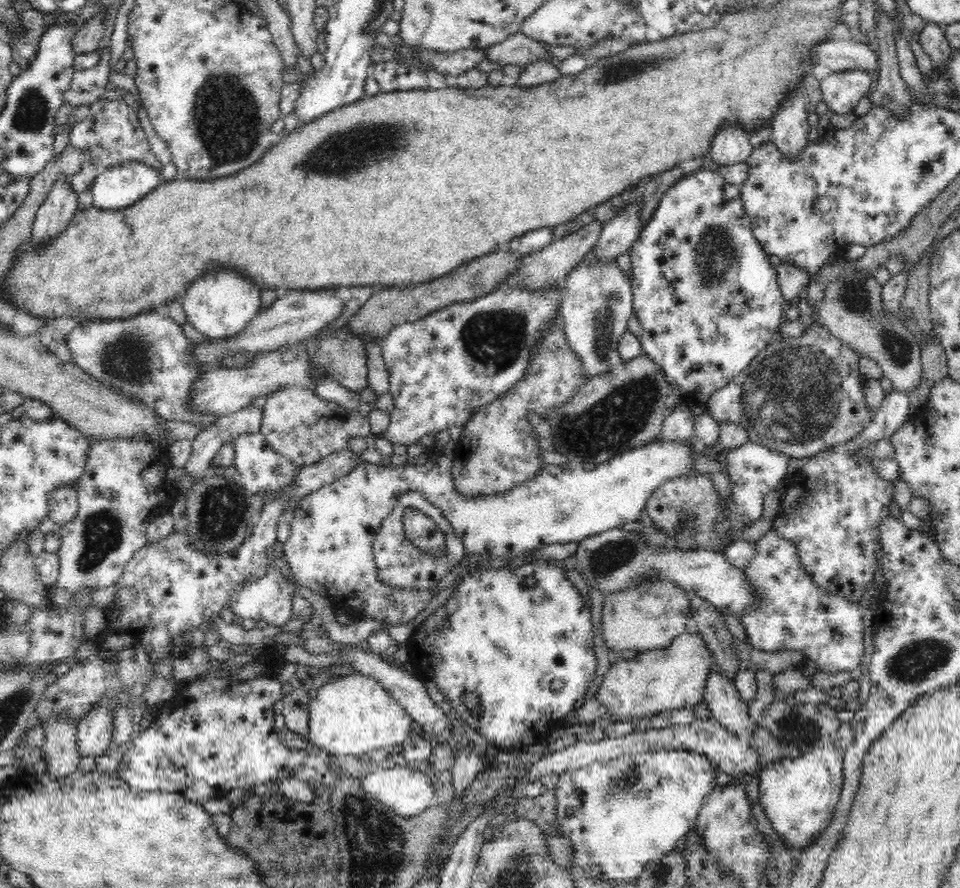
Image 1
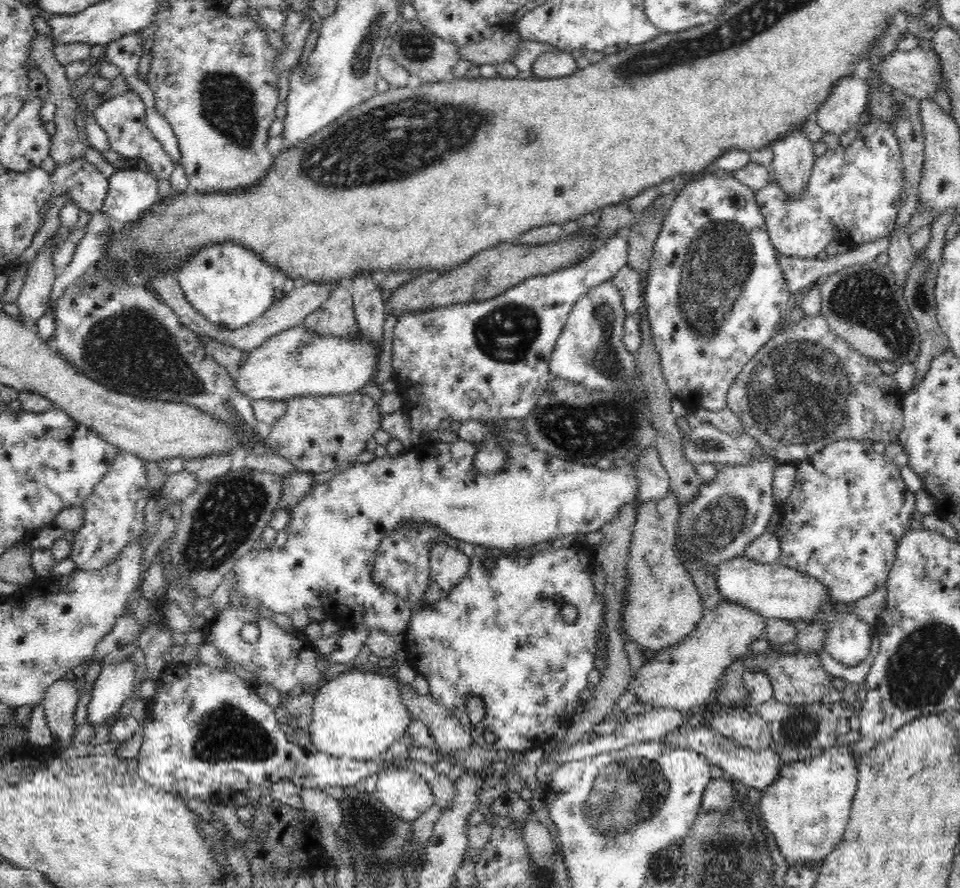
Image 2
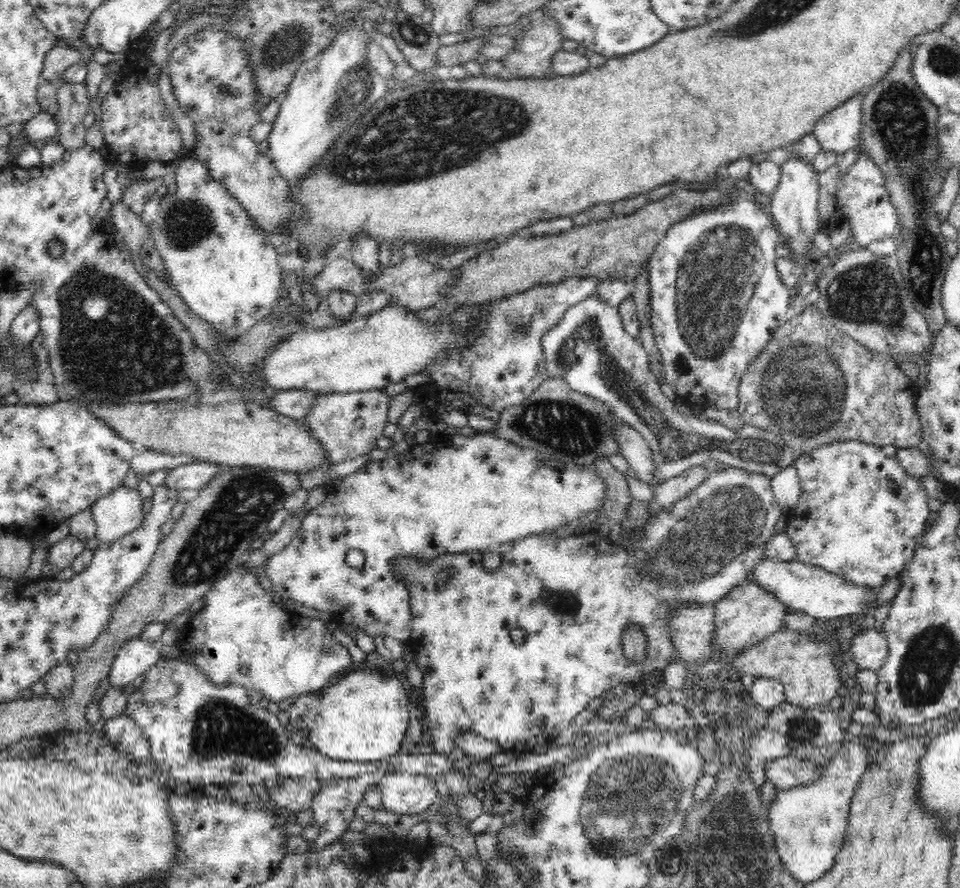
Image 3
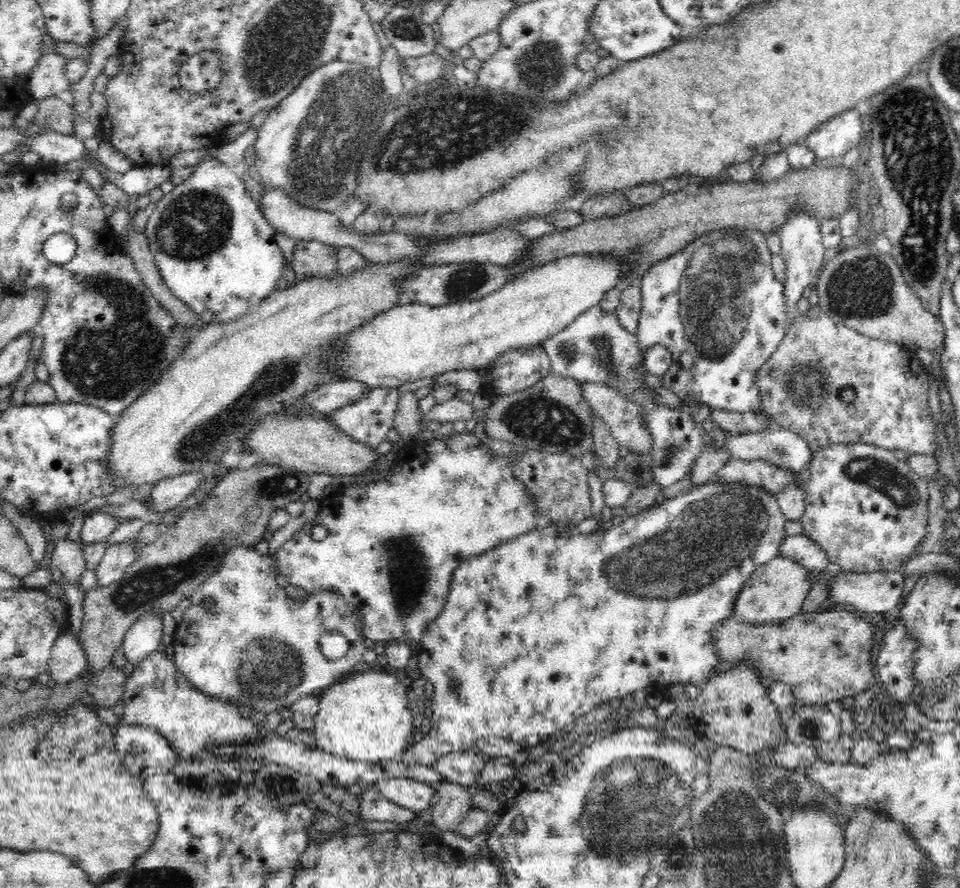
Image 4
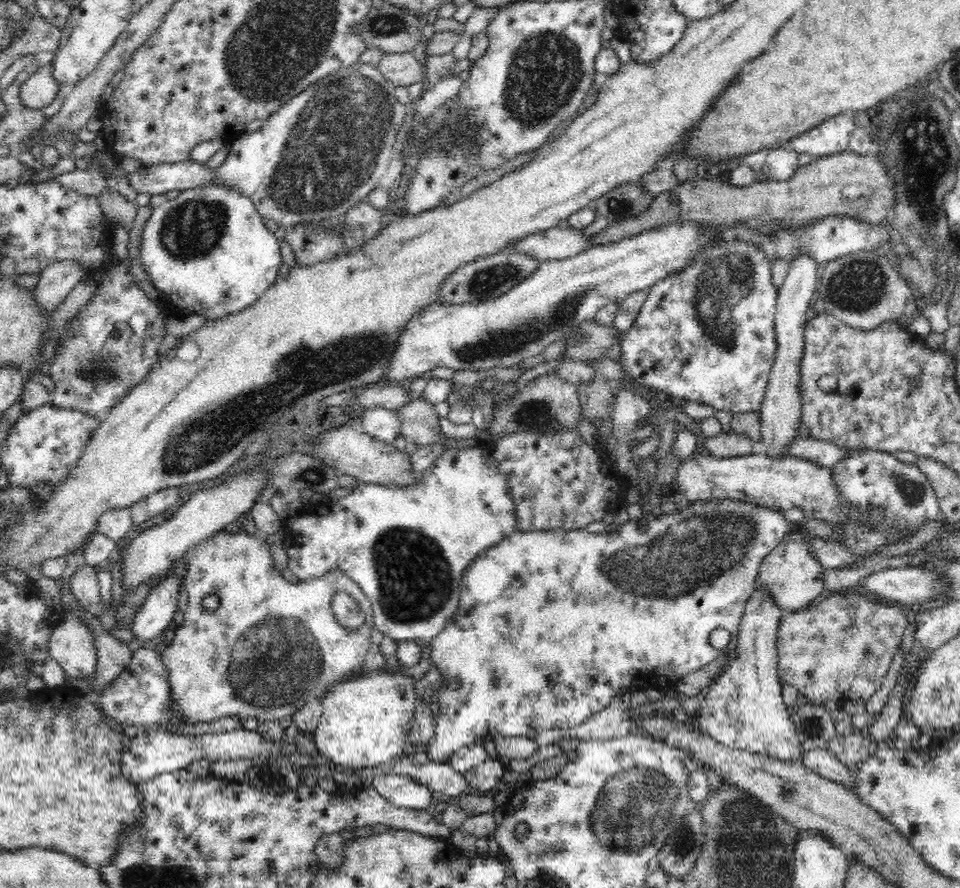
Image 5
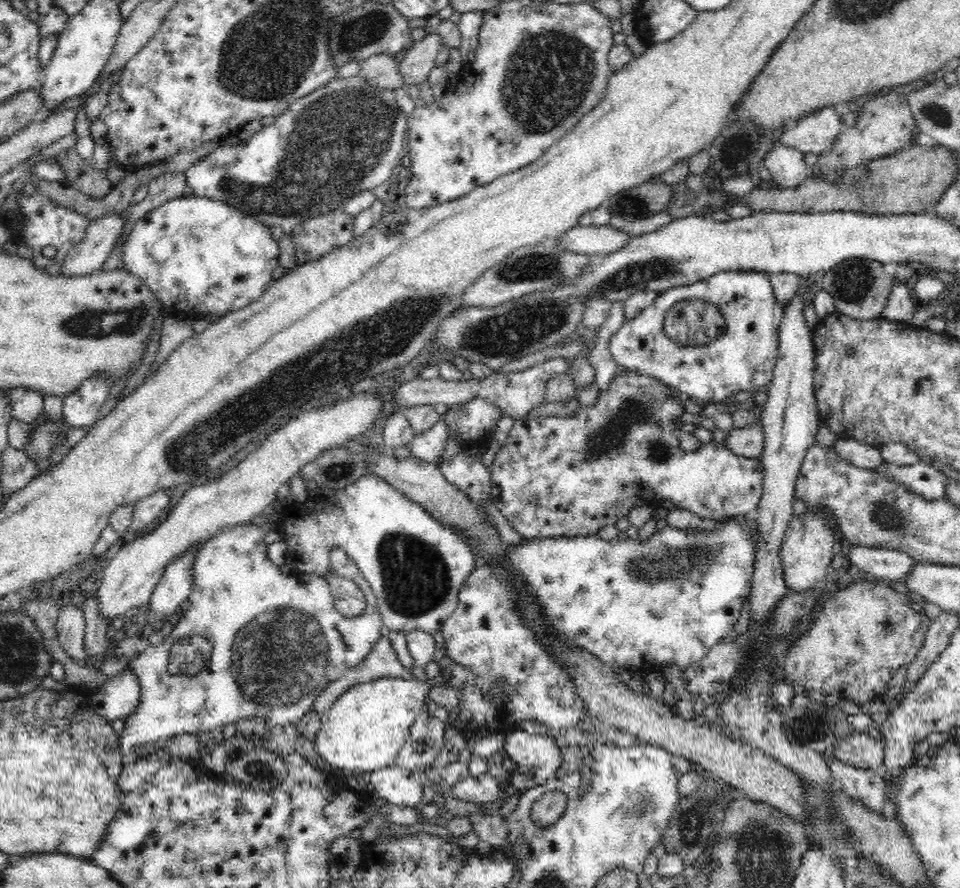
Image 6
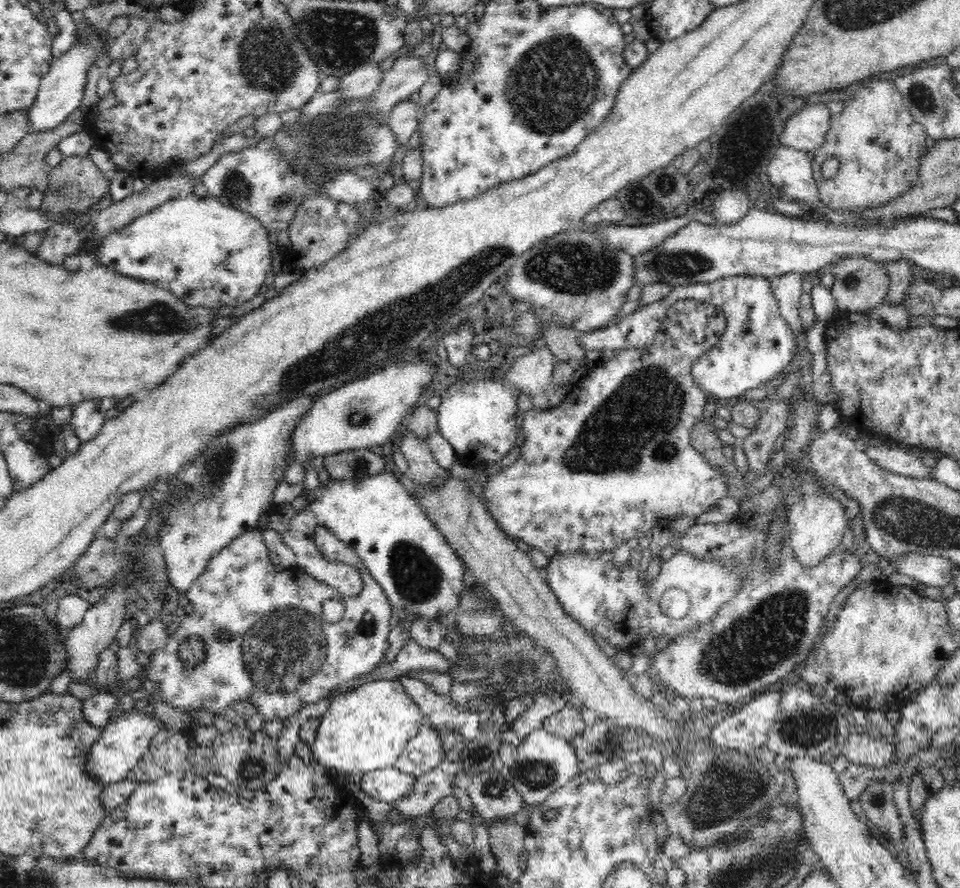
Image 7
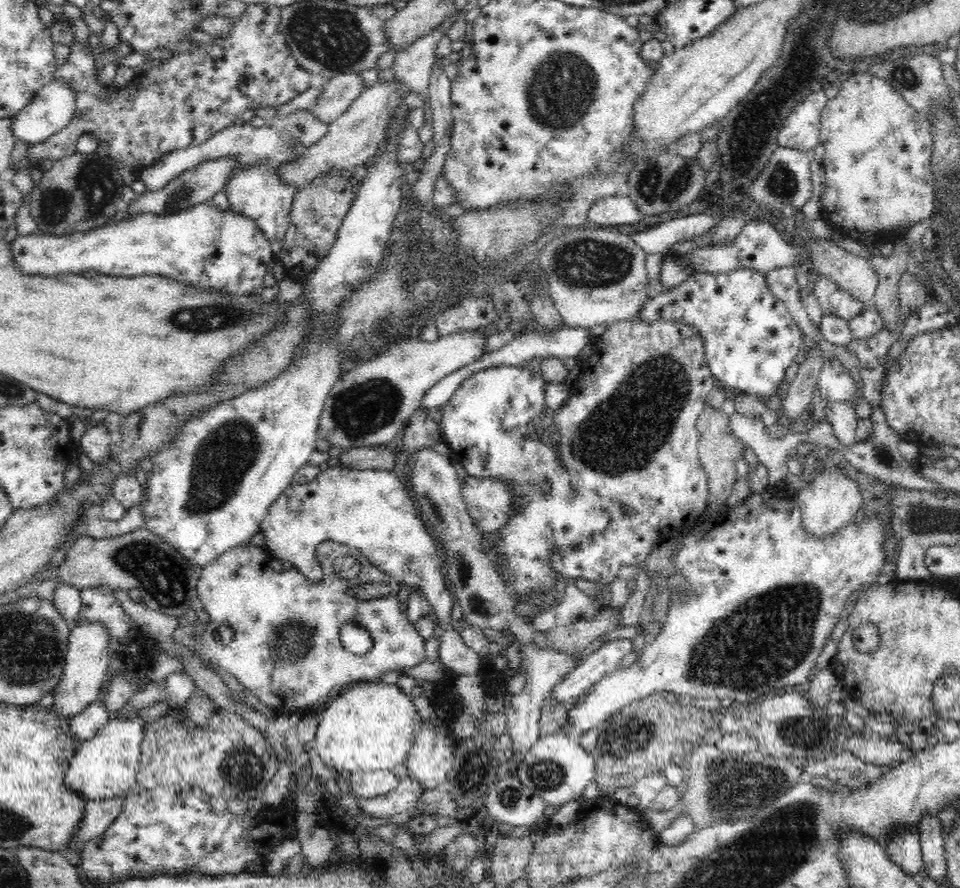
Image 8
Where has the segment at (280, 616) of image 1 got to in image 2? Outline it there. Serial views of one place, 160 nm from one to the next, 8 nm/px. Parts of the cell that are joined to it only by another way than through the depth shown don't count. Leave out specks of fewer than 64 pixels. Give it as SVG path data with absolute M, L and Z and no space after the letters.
M434 437L421 440L415 446L405 449L403 452L399 452L395 455L389 455L383 453L381 457L372 459L368 463L356 462L352 464L350 468L338 473L332 479L325 483L316 485L313 487L305 497L303 497L293 508L291 515L291 524L288 527L288 536L285 545L282 548L271 546L269 549L252 549L247 555L244 555L233 567L235 572L234 576L236 582L231 586L231 599L241 601L249 606L266 607L272 610L273 614L288 614L294 629L304 629L309 624L308 611L309 608L322 608L326 617L335 619L335 621L342 626L342 628L352 628L359 624L364 624L368 627L368 630L376 629L384 631L390 636L406 634L408 628L408 622L411 618L410 605L408 601L403 599L400 595L384 588L380 584L376 584L372 578L372 571L374 568L375 554L380 544L380 541L391 533L396 527L404 524L404 522L414 522L415 524L432 524L440 527L442 531L450 536L467 542L468 544L494 547L501 551L512 551L513 549L523 549L532 547L535 544L542 542L548 542L563 536L570 536L570 534L587 534L588 532L600 531L604 525L608 525L611 521L614 521L627 505L638 503L636 494L639 493L638 477L636 477L636 469L634 464L624 464L621 466L612 465L608 469L600 469L596 465L582 465L575 462L570 462L562 458L558 458L549 452L539 451L530 444L520 445L514 441L506 441L504 449L510 457L510 462L506 464L506 468L498 474L480 474L475 471L473 467L473 456L479 449L481 443L470 443L464 441L461 438L453 443L446 443L437 440Z

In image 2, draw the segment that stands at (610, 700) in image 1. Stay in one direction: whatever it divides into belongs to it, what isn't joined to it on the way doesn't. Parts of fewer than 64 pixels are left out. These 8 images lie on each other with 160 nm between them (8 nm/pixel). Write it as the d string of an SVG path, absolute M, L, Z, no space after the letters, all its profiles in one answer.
M724 599L714 610L706 612L696 628L682 640L656 651L651 659L632 672L628 692L635 694L642 704L677 708L685 715L695 706L711 704L715 688L728 665L742 659L748 652L748 646L764 637L765 620L761 614Z

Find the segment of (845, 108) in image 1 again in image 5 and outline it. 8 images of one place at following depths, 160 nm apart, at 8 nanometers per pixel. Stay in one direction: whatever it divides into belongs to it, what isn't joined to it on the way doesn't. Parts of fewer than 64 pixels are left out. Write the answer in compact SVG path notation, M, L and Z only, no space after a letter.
M849 112L838 114L824 120L816 128L794 136L787 146L797 153L805 152L815 158L844 153L854 127L854 118Z

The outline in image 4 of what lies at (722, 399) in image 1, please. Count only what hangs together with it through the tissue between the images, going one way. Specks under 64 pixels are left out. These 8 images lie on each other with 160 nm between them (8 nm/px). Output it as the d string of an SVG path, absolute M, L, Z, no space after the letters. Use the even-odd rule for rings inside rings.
M818 306L809 307L806 314L794 316L794 321L786 325L786 332L778 348L768 357L768 360L760 367L756 374L756 387L760 391L760 402L757 412L765 418L769 418L775 428L782 428L795 432L800 438L805 440L808 448L812 452L818 449L830 446L831 444L840 443L866 443L876 444L878 447L893 451L896 449L904 450L907 454L924 453L935 458L937 453L937 444L935 443L935 420L932 418L929 402L928 390L930 384L926 368L920 365L920 361L915 357L916 349L912 346L904 346L903 344L894 344L893 342L884 342L877 338L870 338L860 334L853 328L848 328L842 324L836 324L828 315L826 315ZM844 389L854 389L856 393L855 400L849 403L844 403L839 399L840 392Z

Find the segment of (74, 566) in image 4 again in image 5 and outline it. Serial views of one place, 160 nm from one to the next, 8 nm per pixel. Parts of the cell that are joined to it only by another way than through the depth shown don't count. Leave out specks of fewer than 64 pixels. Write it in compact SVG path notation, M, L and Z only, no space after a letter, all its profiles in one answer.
M86 564L79 568L73 574L69 584L69 589L85 612L90 612L98 619L104 615L102 596L94 567Z

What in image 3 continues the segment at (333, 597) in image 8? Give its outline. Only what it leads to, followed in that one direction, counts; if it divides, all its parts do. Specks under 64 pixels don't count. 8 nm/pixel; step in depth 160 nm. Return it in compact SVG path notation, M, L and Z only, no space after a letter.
M244 565L236 566L228 576L216 581L210 592L206 592L202 608L193 613L188 624L179 628L176 644L183 656L196 663L216 686L238 684L256 698L266 697L278 703L284 698L317 694L325 684L330 684L336 674L350 666L351 654L339 643L339 636L333 632L333 622L323 623L320 619L310 619L295 611L283 611L278 603L274 603L269 590L259 569L249 571Z

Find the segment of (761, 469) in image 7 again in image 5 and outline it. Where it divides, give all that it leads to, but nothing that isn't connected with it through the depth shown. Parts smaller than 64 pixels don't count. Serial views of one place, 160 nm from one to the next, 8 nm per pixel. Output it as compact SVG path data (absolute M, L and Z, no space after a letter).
M722 431L719 435L707 437L705 450L716 458L746 456L752 452L754 439L734 431Z

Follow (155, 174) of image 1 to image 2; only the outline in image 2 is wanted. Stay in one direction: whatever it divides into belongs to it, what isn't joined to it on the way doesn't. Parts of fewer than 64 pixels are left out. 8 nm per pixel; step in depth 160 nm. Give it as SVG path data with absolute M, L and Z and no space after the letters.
M119 168L107 179L108 192L100 210L110 220L136 222L158 200L158 179L151 171Z

